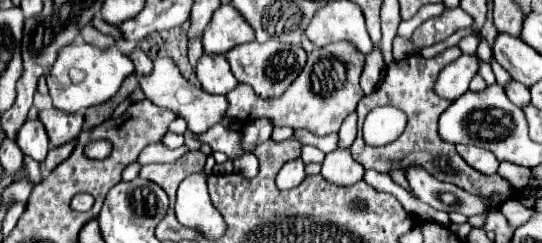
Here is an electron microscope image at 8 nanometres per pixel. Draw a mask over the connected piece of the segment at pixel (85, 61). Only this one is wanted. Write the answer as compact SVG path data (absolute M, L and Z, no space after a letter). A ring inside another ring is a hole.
M76 42L66 46L60 54L58 60L54 64L54 68L48 72L46 82L48 82L48 90L54 102L54 108L64 110L64 112L80 112L86 110L90 106L98 106L108 102L122 86L122 82L134 74L134 64L128 56L124 56L116 46L108 48L108 50L100 50L92 44L86 42ZM78 76L84 76L78 82Z

